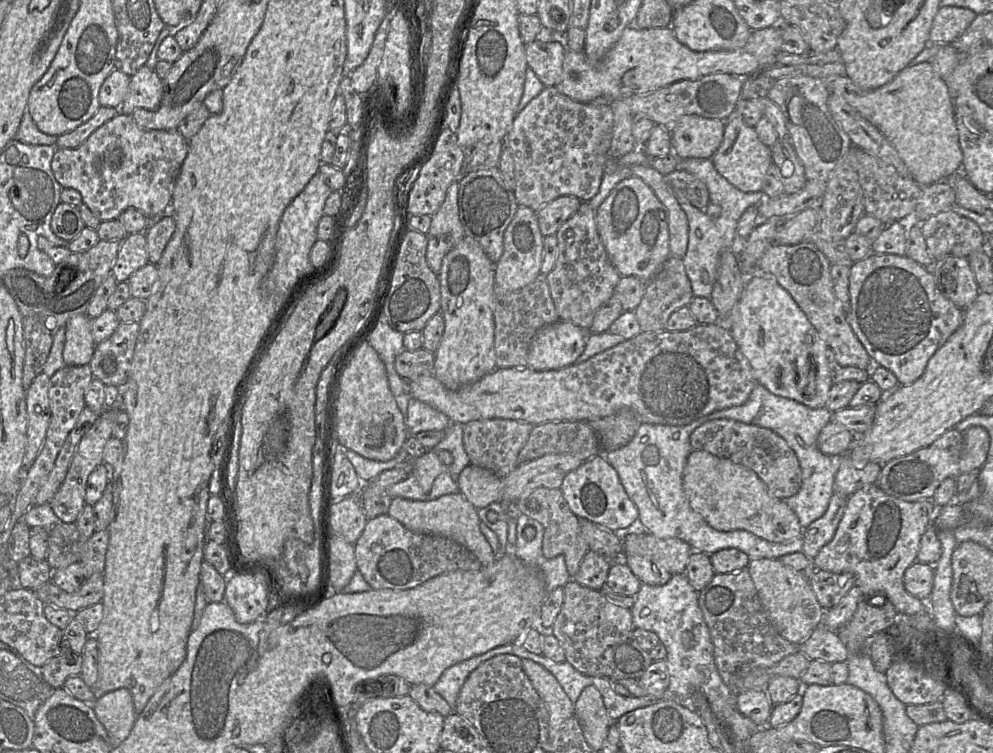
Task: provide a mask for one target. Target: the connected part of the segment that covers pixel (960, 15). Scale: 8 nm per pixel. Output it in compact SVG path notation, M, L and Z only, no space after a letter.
M941 6L932 23L929 43L952 43L969 27L976 16L977 14L968 8Z

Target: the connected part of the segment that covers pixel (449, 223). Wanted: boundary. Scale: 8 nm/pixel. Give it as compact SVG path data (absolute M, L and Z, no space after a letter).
M459 181L448 188L445 200L433 214L427 235L426 259L431 270L438 274L444 256L466 236L459 217L458 207Z

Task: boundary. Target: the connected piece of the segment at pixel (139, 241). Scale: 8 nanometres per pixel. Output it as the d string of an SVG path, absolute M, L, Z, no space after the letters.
M144 232L128 234L121 242L111 273L117 282L127 282L135 271L148 262Z

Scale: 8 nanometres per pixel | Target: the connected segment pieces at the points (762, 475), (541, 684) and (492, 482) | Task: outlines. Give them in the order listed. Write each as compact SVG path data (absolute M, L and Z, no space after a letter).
M730 419L709 420L690 435L692 450L703 450L753 470L778 499L792 497L800 490L802 472L795 452L770 429Z
M522 659L522 667L547 707L551 729L575 716L573 703L547 669L530 659Z
M473 464L466 466L457 479L458 491L475 507L484 508L501 500L502 479Z

